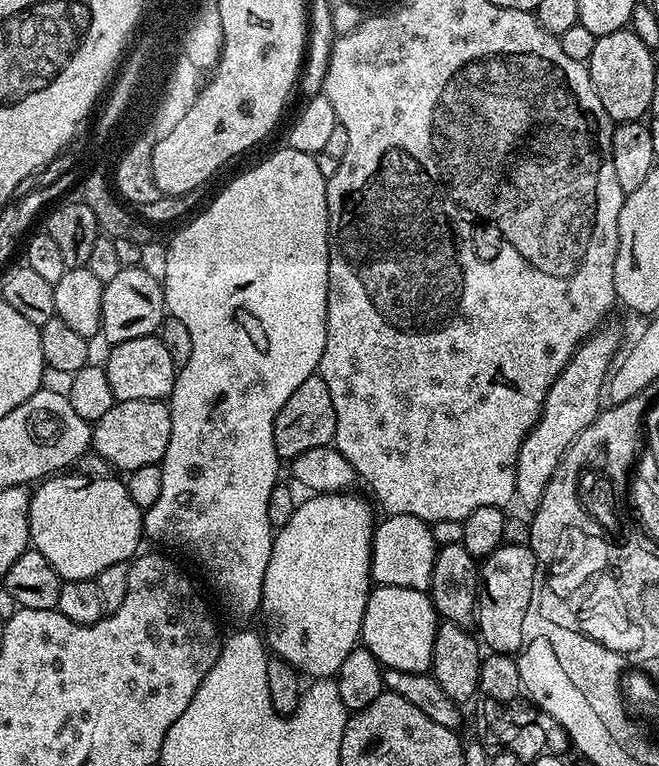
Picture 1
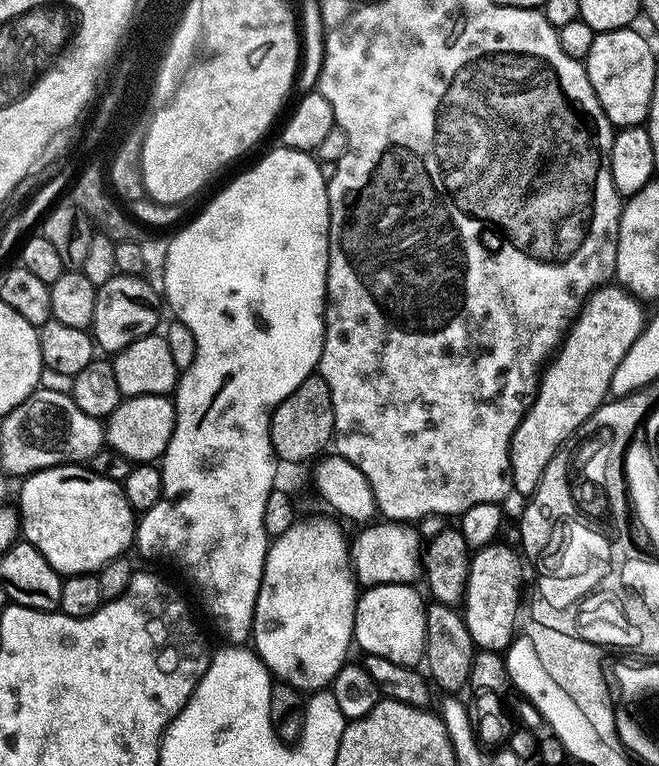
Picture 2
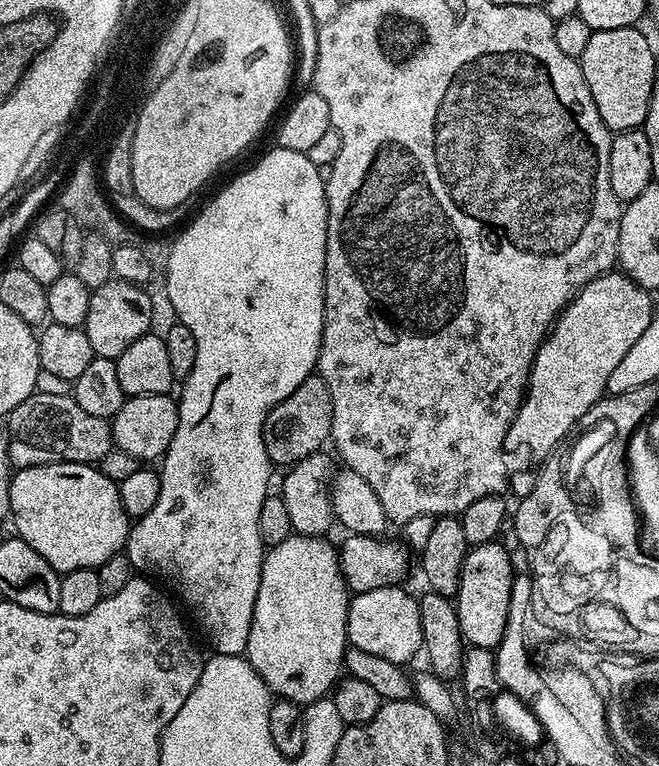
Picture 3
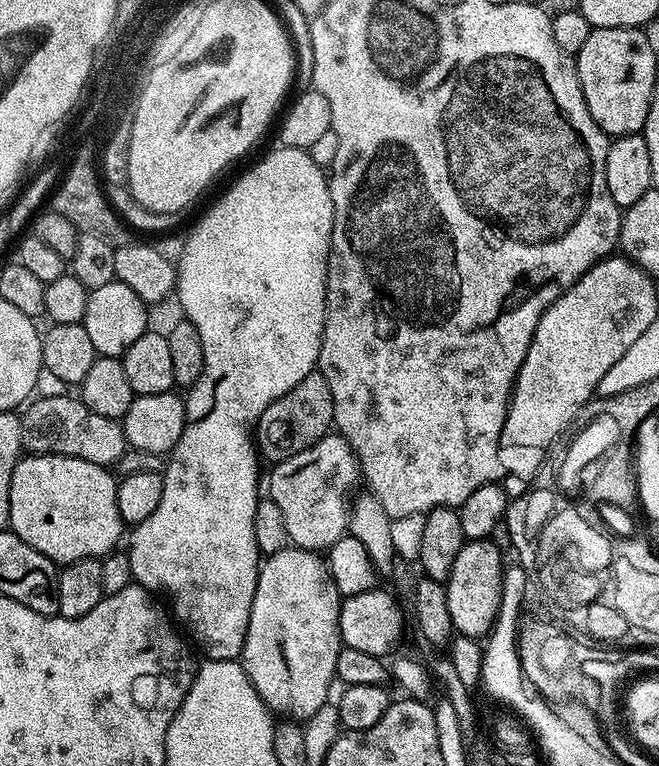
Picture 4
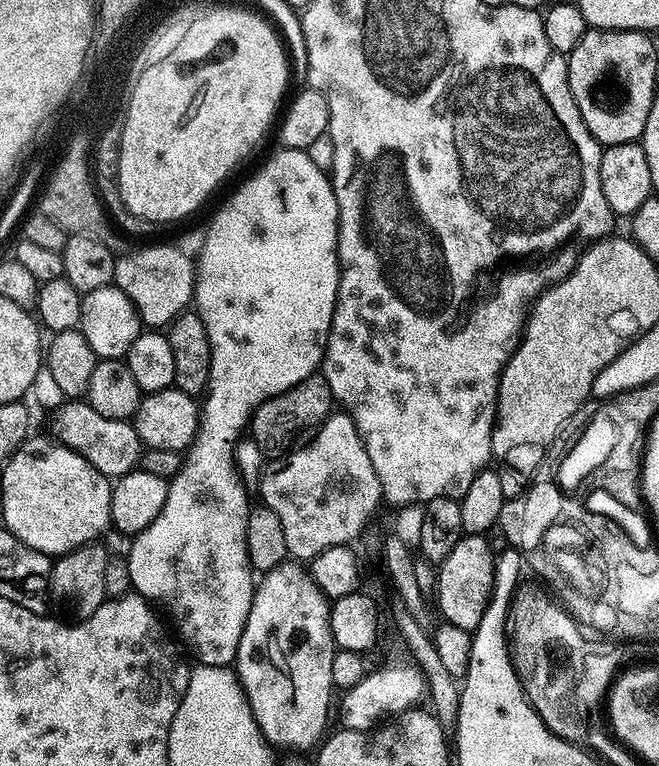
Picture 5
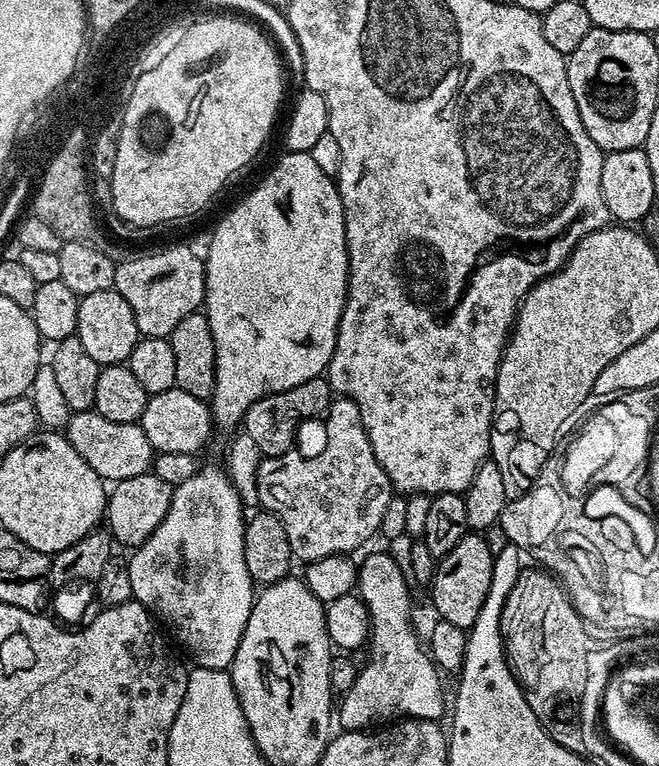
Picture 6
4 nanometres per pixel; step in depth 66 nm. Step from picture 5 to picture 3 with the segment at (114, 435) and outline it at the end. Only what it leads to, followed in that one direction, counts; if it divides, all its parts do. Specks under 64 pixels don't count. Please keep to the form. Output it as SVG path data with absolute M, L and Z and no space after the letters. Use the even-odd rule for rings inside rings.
M35 391L27 396L13 412L6 417L6 427L10 437L8 441L8 459L17 469L33 468L43 464L91 464L99 465L107 452L112 451L112 425L102 418L94 418L94 414L86 414L82 406L72 399L71 395L42 394Z

